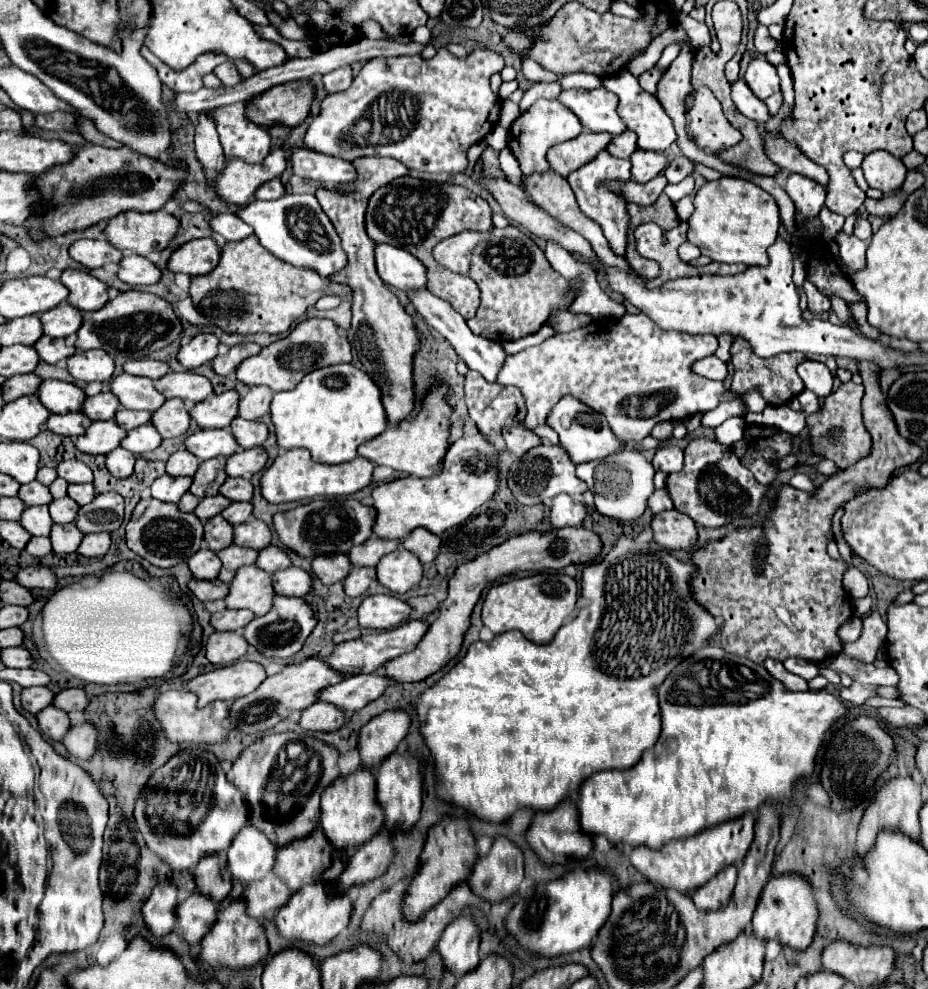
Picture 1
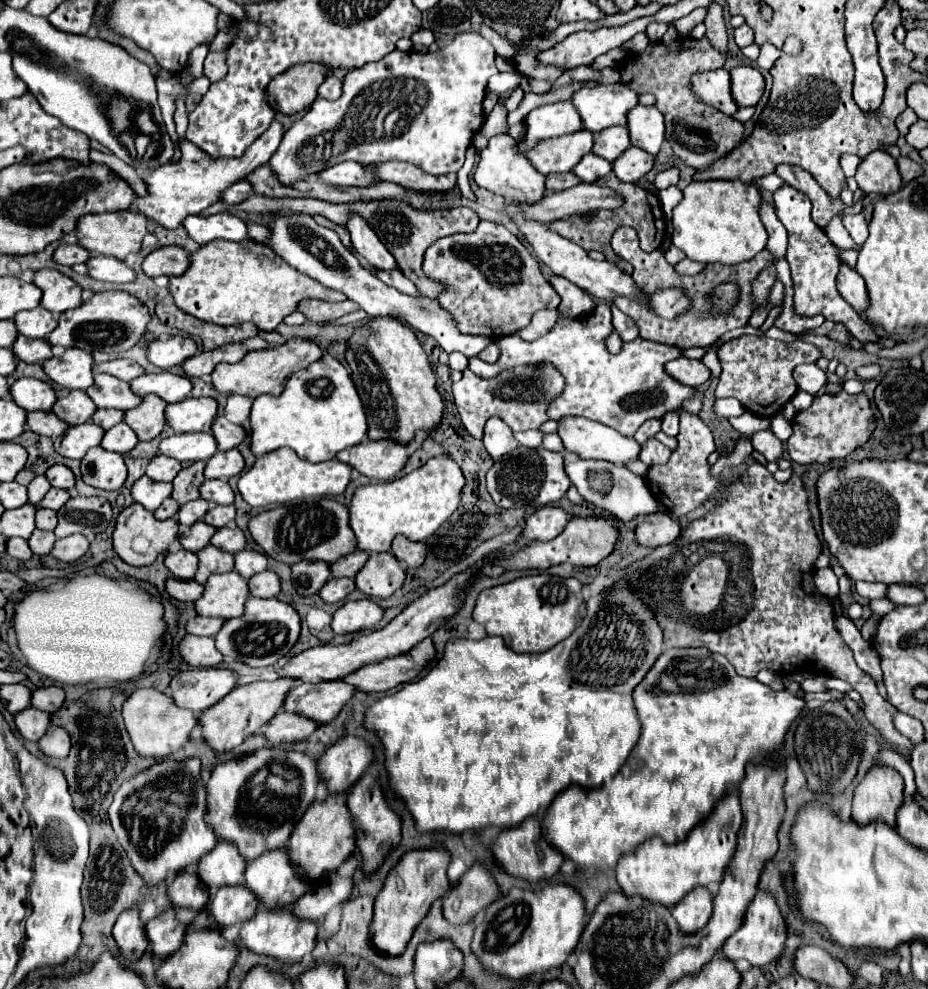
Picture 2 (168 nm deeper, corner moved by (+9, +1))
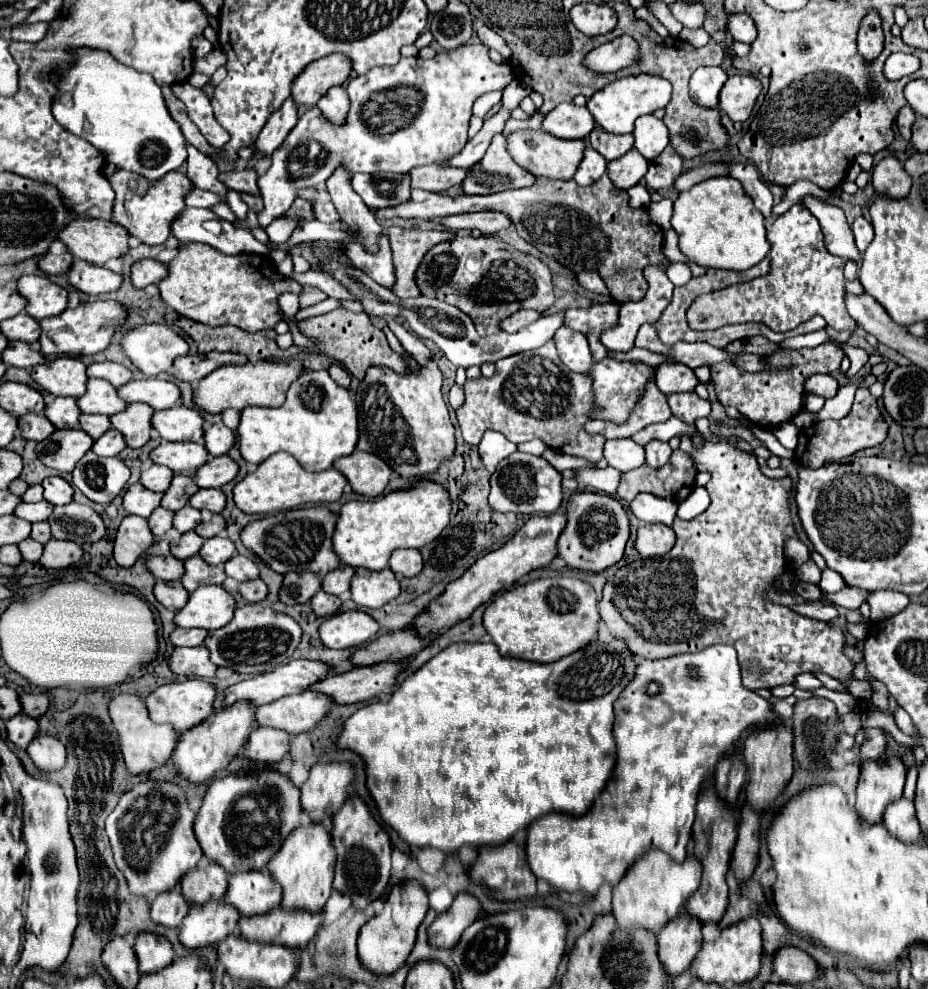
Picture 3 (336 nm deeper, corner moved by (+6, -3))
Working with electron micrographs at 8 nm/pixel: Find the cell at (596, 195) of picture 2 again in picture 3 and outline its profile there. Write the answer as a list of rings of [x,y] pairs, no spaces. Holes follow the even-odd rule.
[[[482,211],[482,213],[462,213],[462,215],[448,215],[442,217],[440,223],[450,231],[460,229],[480,229],[482,233],[496,233],[500,229],[510,227],[510,219],[506,215],[494,213],[494,211]]]

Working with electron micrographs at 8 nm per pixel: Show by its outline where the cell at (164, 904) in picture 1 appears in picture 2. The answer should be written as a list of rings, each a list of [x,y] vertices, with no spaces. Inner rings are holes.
[[[137,905],[119,915],[113,927],[113,937],[125,957],[139,959],[147,951],[149,943],[147,943],[147,935],[143,935],[143,927],[145,923],[139,917]]]

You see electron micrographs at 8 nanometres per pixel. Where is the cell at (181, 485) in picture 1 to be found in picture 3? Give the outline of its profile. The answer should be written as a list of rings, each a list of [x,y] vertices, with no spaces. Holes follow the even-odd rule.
[[[136,483],[136,485],[130,485],[128,491],[124,493],[122,507],[130,515],[138,515],[146,519],[156,507],[160,507],[160,501],[162,501],[162,493],[154,493],[142,487],[140,483]]]

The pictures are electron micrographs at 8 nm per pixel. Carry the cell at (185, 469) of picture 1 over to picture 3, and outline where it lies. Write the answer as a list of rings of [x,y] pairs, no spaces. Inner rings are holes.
[[[152,465],[150,469],[142,471],[142,477],[140,477],[140,483],[150,489],[150,491],[158,491],[158,493],[164,493],[168,487],[170,487],[170,481],[172,481],[174,473],[164,467],[164,465]]]

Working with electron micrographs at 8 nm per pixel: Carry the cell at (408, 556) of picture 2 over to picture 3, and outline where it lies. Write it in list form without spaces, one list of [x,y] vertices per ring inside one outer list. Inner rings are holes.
[[[398,549],[390,557],[390,569],[396,577],[414,577],[422,571],[422,555],[416,549]]]

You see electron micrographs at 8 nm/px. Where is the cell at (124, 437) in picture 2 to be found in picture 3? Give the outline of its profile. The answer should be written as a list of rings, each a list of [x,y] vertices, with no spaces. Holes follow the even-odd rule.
[[[110,429],[110,431],[106,431],[100,439],[94,441],[92,451],[94,451],[96,455],[102,455],[102,457],[114,457],[114,455],[118,455],[124,447],[126,447],[124,437],[122,437],[116,429]]]

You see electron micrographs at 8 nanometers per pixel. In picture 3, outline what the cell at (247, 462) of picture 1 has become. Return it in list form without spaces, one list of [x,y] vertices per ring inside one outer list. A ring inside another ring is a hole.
[[[220,455],[220,457],[212,457],[208,463],[204,463],[196,471],[194,481],[202,489],[204,487],[220,489],[224,483],[230,483],[236,475],[238,475],[238,465],[228,455]]]

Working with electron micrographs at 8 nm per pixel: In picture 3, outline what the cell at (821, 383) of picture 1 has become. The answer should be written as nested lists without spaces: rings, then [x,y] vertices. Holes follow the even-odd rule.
[[[812,375],[806,385],[804,385],[806,393],[814,393],[814,395],[820,395],[820,397],[834,397],[840,389],[838,381],[832,377],[832,375]]]

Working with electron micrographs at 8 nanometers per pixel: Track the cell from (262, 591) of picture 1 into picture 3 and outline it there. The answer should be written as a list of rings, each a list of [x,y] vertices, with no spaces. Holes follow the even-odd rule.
[[[202,585],[198,587],[196,591],[190,593],[188,597],[188,603],[176,613],[174,617],[174,623],[178,627],[184,627],[184,629],[192,629],[192,627],[198,627],[198,629],[206,629],[206,631],[214,631],[214,629],[220,629],[224,627],[230,617],[234,615],[234,609],[236,609],[236,601],[230,593],[226,593],[222,587],[218,585]]]

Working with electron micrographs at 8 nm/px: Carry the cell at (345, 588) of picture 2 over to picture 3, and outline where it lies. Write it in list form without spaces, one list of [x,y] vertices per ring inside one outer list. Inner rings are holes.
[[[318,591],[310,599],[310,607],[318,617],[330,617],[340,609],[340,599],[334,595],[326,595],[324,591]]]

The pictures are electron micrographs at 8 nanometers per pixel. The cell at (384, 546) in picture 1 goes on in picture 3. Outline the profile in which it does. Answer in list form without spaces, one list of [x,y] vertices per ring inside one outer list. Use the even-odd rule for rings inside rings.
[[[346,565],[344,567],[336,567],[334,571],[330,571],[330,573],[326,573],[322,577],[322,589],[326,593],[338,597],[338,595],[342,595],[342,593],[346,593],[350,589],[352,575],[354,575],[352,567],[346,567]]]

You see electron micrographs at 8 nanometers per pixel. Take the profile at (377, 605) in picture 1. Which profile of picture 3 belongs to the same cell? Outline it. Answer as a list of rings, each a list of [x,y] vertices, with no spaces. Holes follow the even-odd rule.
[[[344,611],[324,619],[318,633],[328,649],[352,649],[374,637],[378,629],[378,623],[364,611]]]

